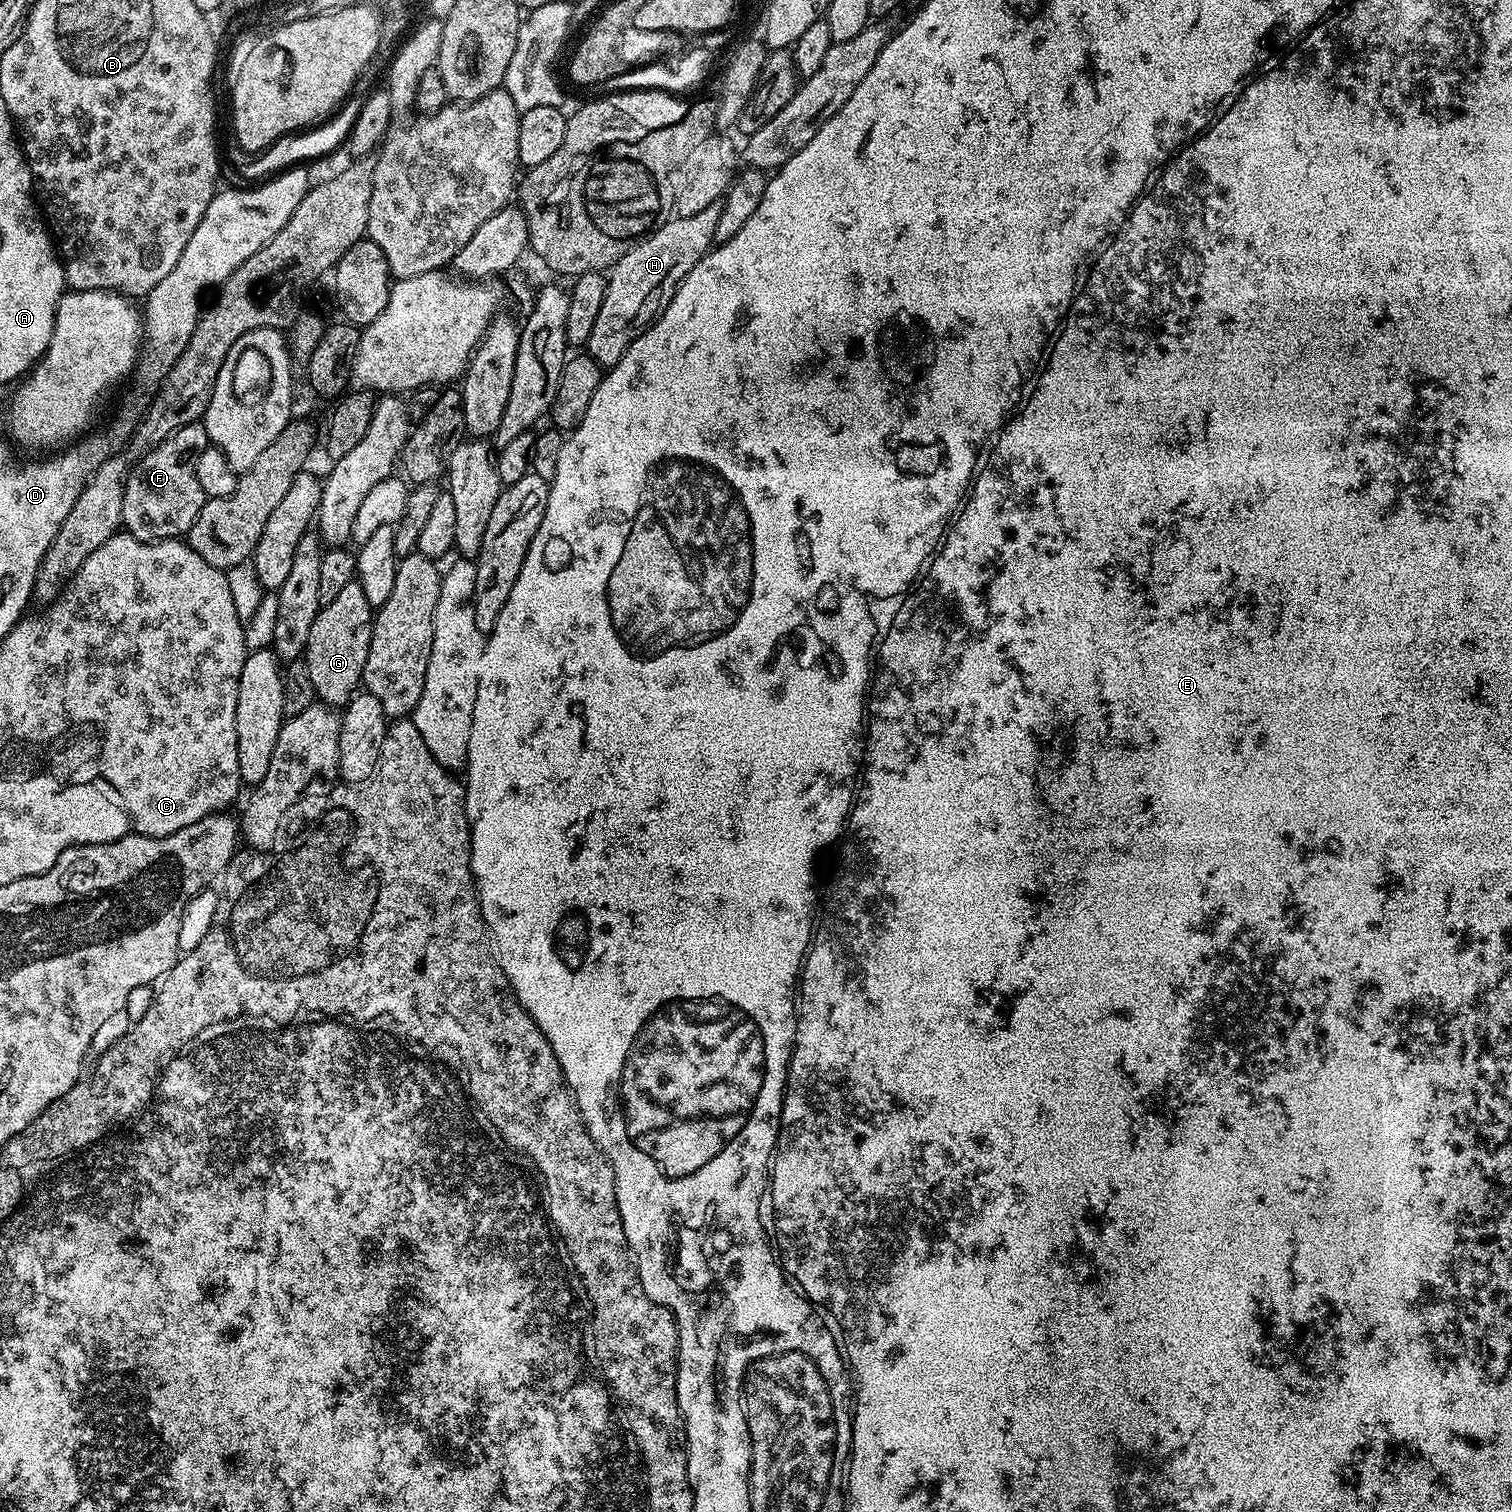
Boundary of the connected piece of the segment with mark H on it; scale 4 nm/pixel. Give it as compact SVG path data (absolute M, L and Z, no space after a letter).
M720 202L698 210L698 214L669 218L650 235L635 241L631 250L612 265L606 276L608 285L602 311L594 321L594 331L586 345L587 355L593 356L601 369L614 367L624 357L626 350L660 315L664 305L672 301L672 293L684 275L713 247L718 214L722 214Z

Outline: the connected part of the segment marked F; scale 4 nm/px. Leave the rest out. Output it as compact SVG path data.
M203 423L187 424L131 465L122 498L122 528L127 535L151 542L188 533L206 499L202 486L198 486L196 456L208 447Z

